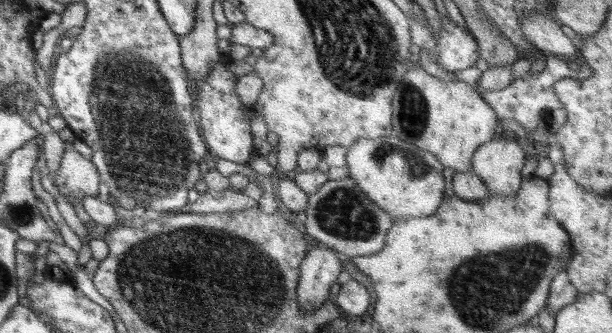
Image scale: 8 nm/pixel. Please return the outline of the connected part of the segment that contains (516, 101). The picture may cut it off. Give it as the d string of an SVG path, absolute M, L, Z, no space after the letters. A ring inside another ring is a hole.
M547 55L546 59L546 68L541 70L537 75L528 72L525 76L517 77L517 79L511 81L509 86L500 91L479 90L483 100L495 111L499 124L501 120L511 118L511 120L519 122L528 132L535 130L539 124L545 122L547 116L557 110L557 108L562 107L562 102L557 98L555 92L553 92L553 84L555 82L561 80L561 78L583 80L592 76L591 68L584 63L581 65L580 70L575 72L575 70L569 68L569 60L566 58Z

